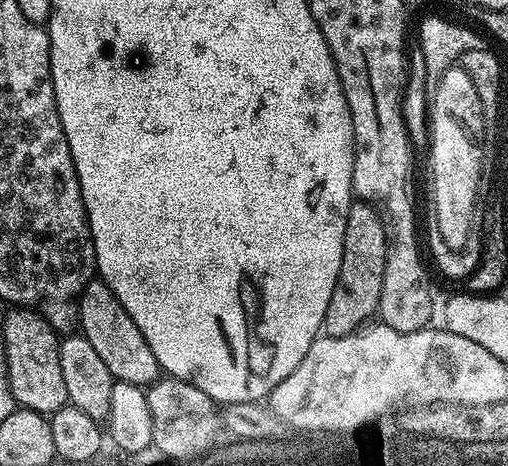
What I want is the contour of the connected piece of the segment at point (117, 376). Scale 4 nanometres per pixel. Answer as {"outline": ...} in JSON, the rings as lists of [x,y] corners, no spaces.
{"outline":[[[100,278],[90,279],[83,289],[81,301],[77,304],[77,317],[80,334],[99,353],[100,360],[110,369],[116,382],[143,388],[157,382],[162,369],[155,361],[155,353],[151,353],[151,345],[147,345],[147,337],[139,333],[139,325],[131,321],[127,309],[119,305],[119,297],[115,297],[115,293],[111,293],[111,289]]]}

